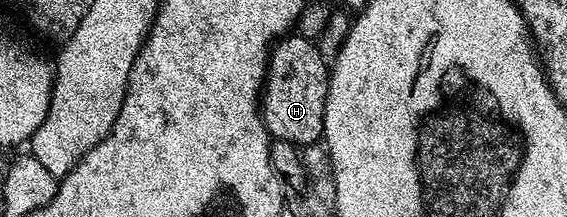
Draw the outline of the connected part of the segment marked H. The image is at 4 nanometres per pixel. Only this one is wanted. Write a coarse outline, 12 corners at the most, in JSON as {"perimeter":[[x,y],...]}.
{"perimeter":[[292,32],[268,56],[262,117],[297,148],[324,137],[330,68]]}

